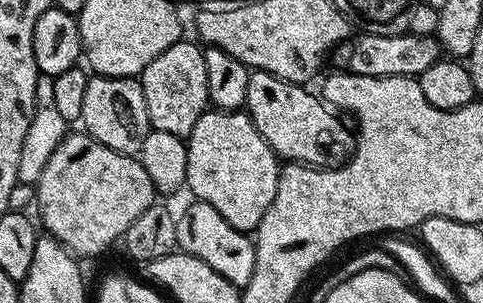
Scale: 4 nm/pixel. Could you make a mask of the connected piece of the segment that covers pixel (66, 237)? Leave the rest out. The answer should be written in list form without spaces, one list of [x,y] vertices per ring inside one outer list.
[[[85,131],[67,132],[59,143],[51,158],[48,159],[43,173],[39,175],[36,184],[38,190],[38,213],[46,224],[45,232],[49,236],[58,238],[65,249],[79,258],[94,257],[102,253],[114,240],[121,238],[148,211],[148,207],[155,204],[156,190],[148,171],[138,162],[137,156],[128,153],[117,153],[104,143],[100,143]]]

